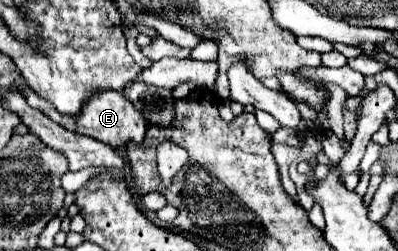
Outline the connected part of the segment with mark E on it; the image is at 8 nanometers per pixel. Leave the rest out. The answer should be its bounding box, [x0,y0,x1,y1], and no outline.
[17,79,145,149]

